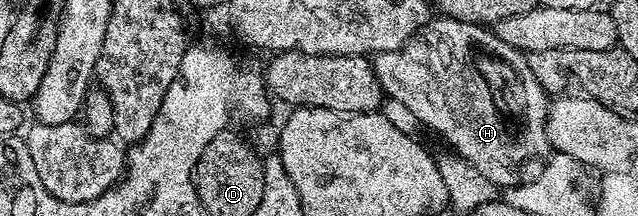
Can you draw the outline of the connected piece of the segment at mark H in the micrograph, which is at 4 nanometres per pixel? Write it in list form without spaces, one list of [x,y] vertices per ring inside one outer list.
[[[435,16],[401,49],[374,55],[373,65],[384,95],[405,104],[417,116],[420,127],[436,130],[451,145],[448,147],[477,168],[492,186],[510,188],[531,182],[547,165],[549,95],[537,84],[526,57],[505,44],[494,29]]]

